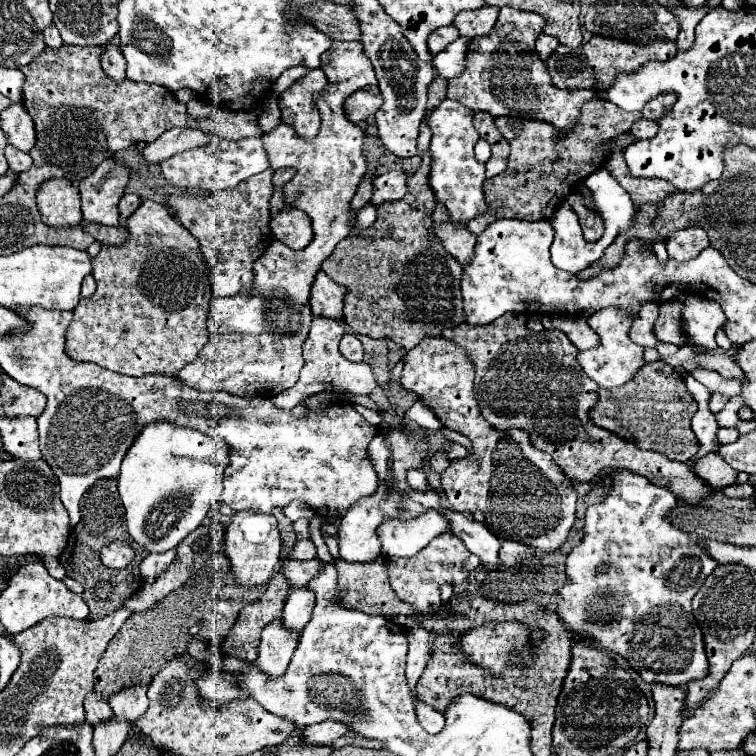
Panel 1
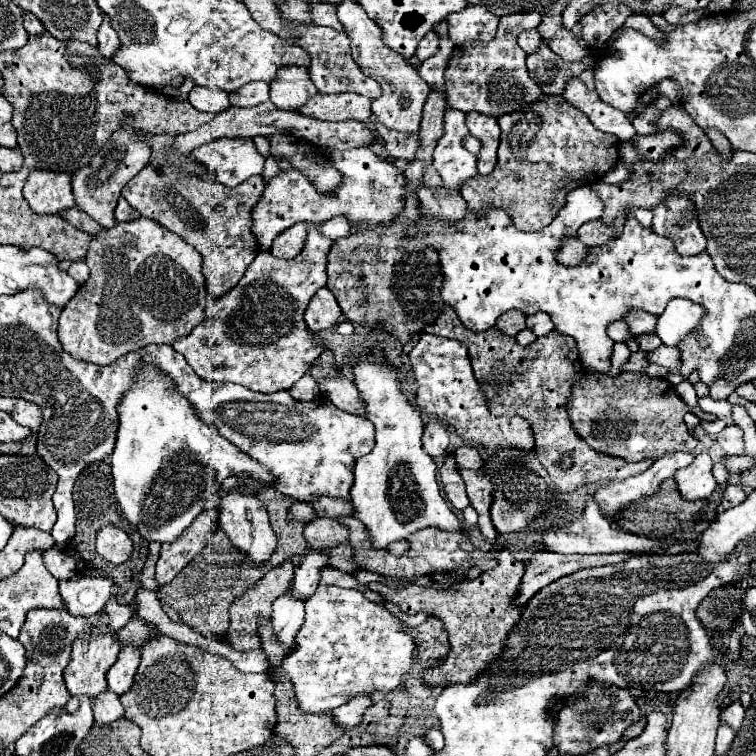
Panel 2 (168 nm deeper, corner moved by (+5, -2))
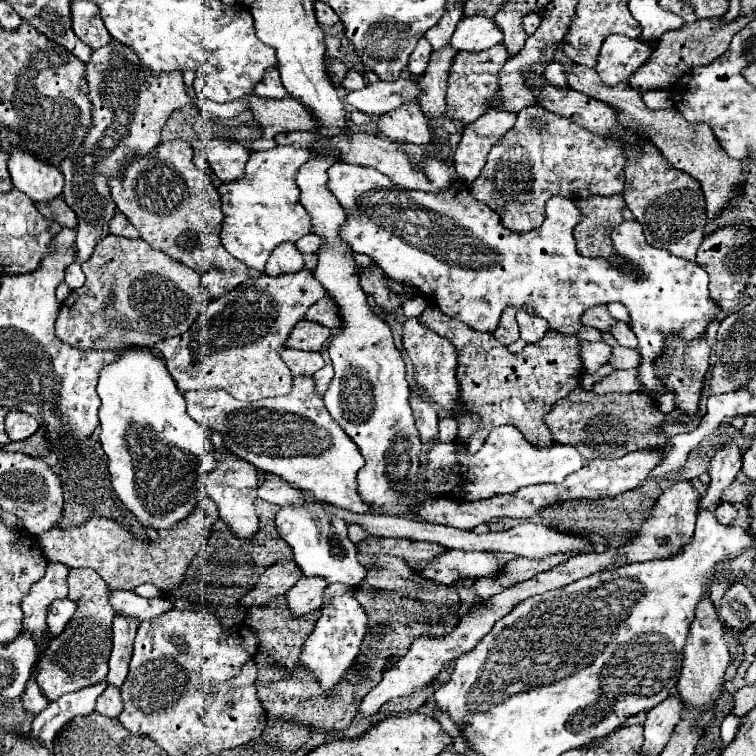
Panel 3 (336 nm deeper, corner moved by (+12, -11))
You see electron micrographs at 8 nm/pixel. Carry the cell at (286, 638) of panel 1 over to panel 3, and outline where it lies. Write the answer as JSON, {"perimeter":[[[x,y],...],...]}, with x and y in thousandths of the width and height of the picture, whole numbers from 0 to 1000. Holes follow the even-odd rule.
{"perimeter":[[[397,765],[397,770],[392,770],[378,786],[386,812],[399,815],[410,807],[421,807],[429,791],[429,778],[434,778],[429,765]]]}

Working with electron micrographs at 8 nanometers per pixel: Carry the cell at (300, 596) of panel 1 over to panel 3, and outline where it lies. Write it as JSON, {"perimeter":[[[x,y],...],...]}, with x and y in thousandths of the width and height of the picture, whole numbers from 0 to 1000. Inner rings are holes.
{"perimeter":[[[405,656],[405,672],[370,672],[365,677],[365,704],[389,728],[389,741],[402,757],[402,762],[423,762],[437,772],[452,770],[458,775],[471,775],[481,767],[487,751],[471,738],[471,722],[460,712],[460,690],[439,683],[429,675],[429,664]]]}

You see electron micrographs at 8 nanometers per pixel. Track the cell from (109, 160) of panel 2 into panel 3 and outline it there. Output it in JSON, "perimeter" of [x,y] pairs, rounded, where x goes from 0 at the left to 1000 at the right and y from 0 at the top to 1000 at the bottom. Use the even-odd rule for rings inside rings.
{"perimeter":[[[146,53],[140,61],[122,69],[122,77],[114,85],[114,106],[119,116],[116,130],[122,132],[122,167],[111,183],[111,193],[106,193],[106,201],[101,201],[101,206],[90,206],[79,217],[87,235],[85,265],[103,288],[103,349],[114,347],[124,325],[143,312],[143,296],[153,283],[153,270],[146,262],[140,243],[143,233],[153,233],[159,228],[159,214],[201,201],[212,188],[212,172],[225,151],[251,138],[238,95],[214,95],[206,101],[193,90],[185,90],[185,79],[180,79],[175,63],[153,53]]]}

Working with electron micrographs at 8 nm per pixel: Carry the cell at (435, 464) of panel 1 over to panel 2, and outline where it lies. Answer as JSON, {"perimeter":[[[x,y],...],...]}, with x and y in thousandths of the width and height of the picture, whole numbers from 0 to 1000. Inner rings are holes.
{"perimeter":[[[570,557],[562,562],[562,573],[560,573],[560,594],[578,610],[589,602],[594,591],[594,573],[591,567],[578,560],[578,557]]]}

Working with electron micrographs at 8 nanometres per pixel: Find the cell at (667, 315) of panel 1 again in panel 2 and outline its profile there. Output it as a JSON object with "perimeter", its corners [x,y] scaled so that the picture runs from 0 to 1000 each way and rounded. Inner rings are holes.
{"perimeter":[[[837,409],[827,422],[824,422],[837,443],[853,443],[853,440],[866,440],[866,427],[869,427],[869,417],[858,417],[853,411]]]}

